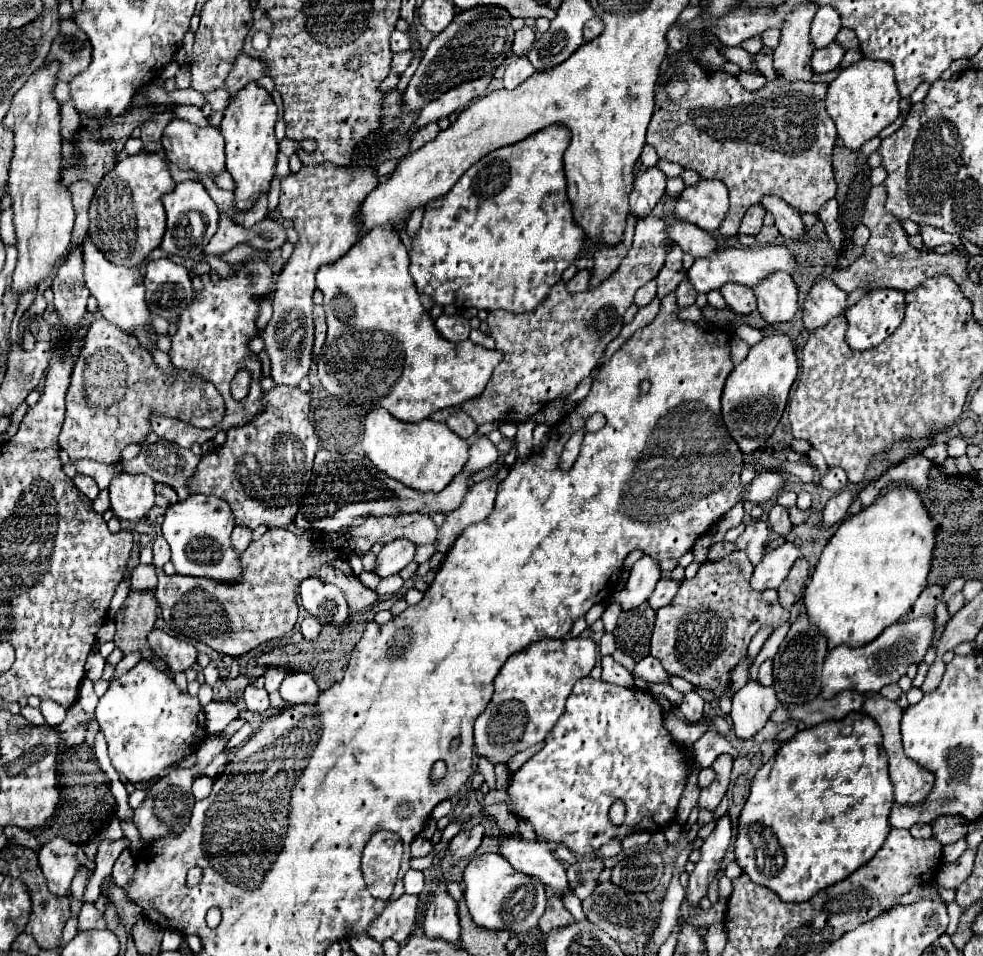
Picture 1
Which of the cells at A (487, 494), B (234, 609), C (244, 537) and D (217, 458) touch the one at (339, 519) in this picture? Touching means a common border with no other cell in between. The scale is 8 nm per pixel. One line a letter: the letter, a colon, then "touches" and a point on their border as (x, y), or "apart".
A: touches (462, 500)
B: touches (313, 530)
C: apart
D: touches (306, 487)

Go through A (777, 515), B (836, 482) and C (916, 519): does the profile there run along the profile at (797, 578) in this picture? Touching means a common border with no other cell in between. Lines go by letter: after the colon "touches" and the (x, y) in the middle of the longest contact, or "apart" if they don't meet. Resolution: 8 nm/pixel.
A: apart
B: apart
C: touches (804, 587)

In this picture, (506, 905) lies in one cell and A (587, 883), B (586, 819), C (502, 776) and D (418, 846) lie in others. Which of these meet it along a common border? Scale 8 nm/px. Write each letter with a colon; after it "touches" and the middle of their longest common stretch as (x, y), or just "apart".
A: apart
B: apart
C: apart
D: apart

